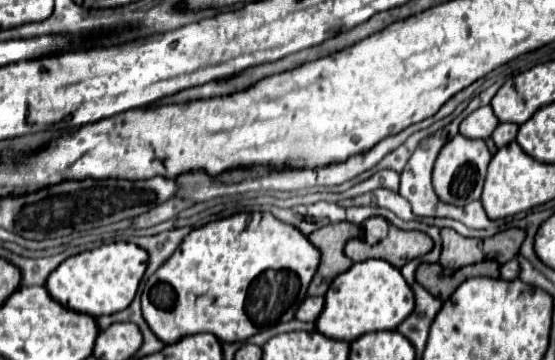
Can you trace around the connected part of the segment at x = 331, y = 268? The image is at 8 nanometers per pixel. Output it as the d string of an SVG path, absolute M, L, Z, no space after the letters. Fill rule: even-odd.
M336 222L312 232L308 238L320 250L320 268L314 276L314 282L308 288L308 296L324 296L330 288L332 278L346 272L354 262L346 258L344 246L350 238L360 238L362 226L352 222Z

